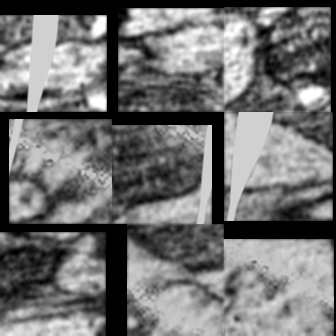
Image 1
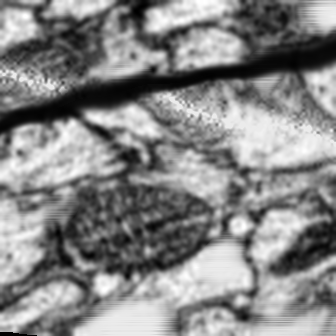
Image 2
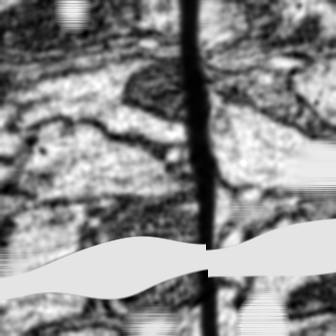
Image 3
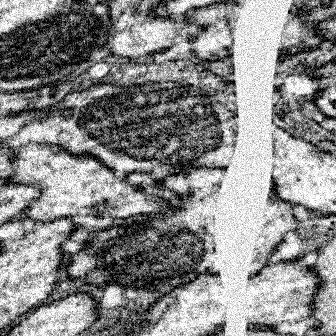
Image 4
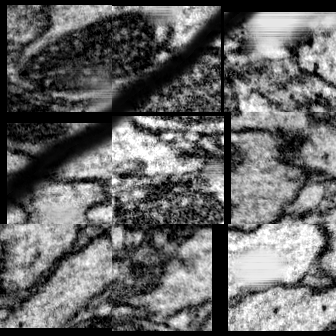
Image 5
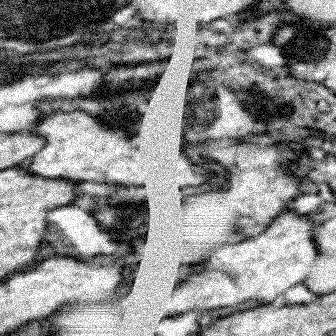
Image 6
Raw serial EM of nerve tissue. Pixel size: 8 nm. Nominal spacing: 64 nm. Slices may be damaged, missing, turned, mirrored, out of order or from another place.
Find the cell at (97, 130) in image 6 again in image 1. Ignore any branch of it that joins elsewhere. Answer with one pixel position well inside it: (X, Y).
(260, 319)

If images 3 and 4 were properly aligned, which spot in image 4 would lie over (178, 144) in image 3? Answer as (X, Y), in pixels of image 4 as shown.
(126, 174)

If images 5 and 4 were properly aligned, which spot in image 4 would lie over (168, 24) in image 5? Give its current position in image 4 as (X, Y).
(121, 19)

